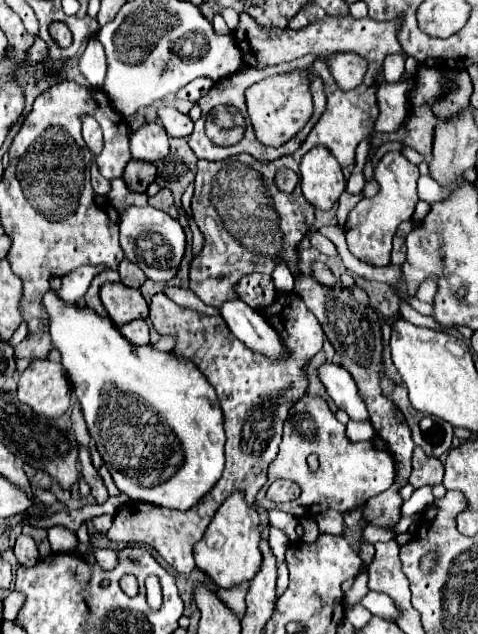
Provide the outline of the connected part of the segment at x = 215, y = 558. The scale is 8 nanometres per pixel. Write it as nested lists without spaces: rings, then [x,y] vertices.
[[[234,491],[216,511],[202,541],[196,543],[194,547],[196,565],[202,571],[206,571],[218,587],[232,587],[242,581],[250,581],[258,573],[262,563],[262,553],[258,549],[260,543],[258,525],[260,525],[260,517],[256,507],[246,503],[242,491]]]

